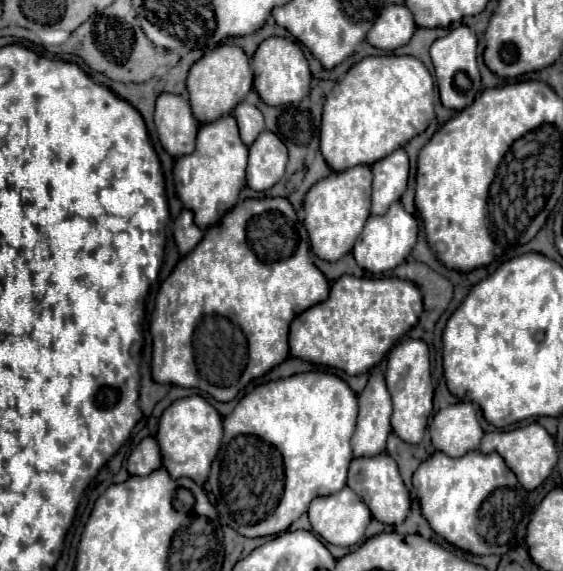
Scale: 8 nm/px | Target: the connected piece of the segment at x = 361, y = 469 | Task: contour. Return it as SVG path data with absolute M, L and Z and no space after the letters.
M388 454L370 456L370 458L354 458L348 470L348 486L362 496L364 504L370 508L372 516L388 526L400 526L410 510L410 494L400 478L396 462Z

